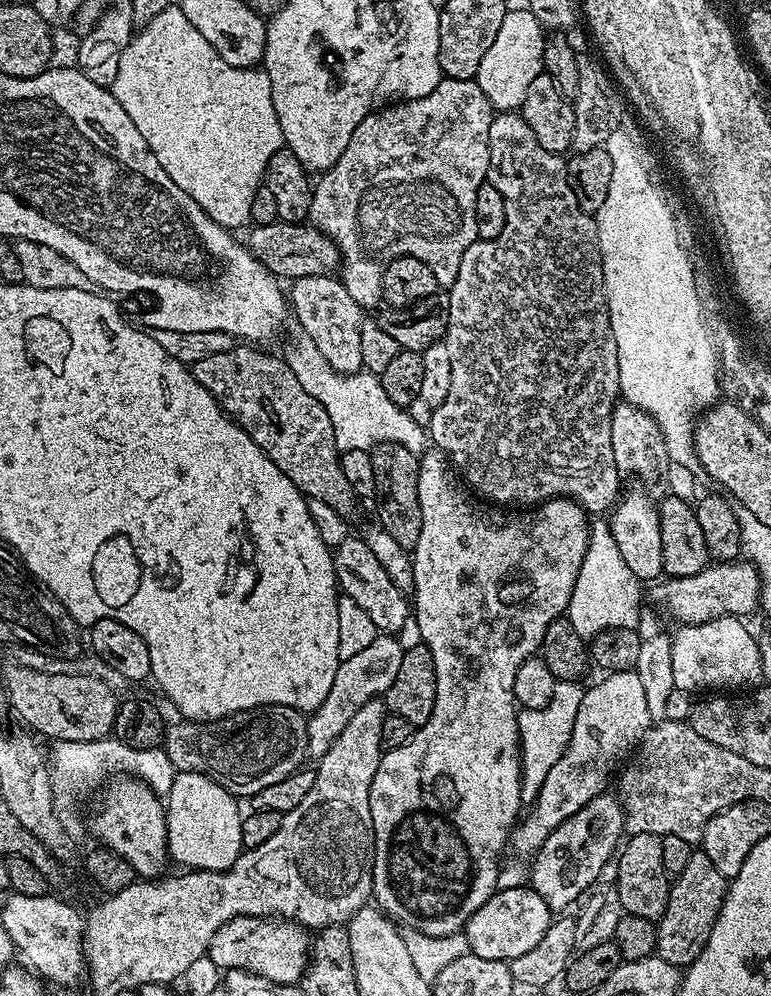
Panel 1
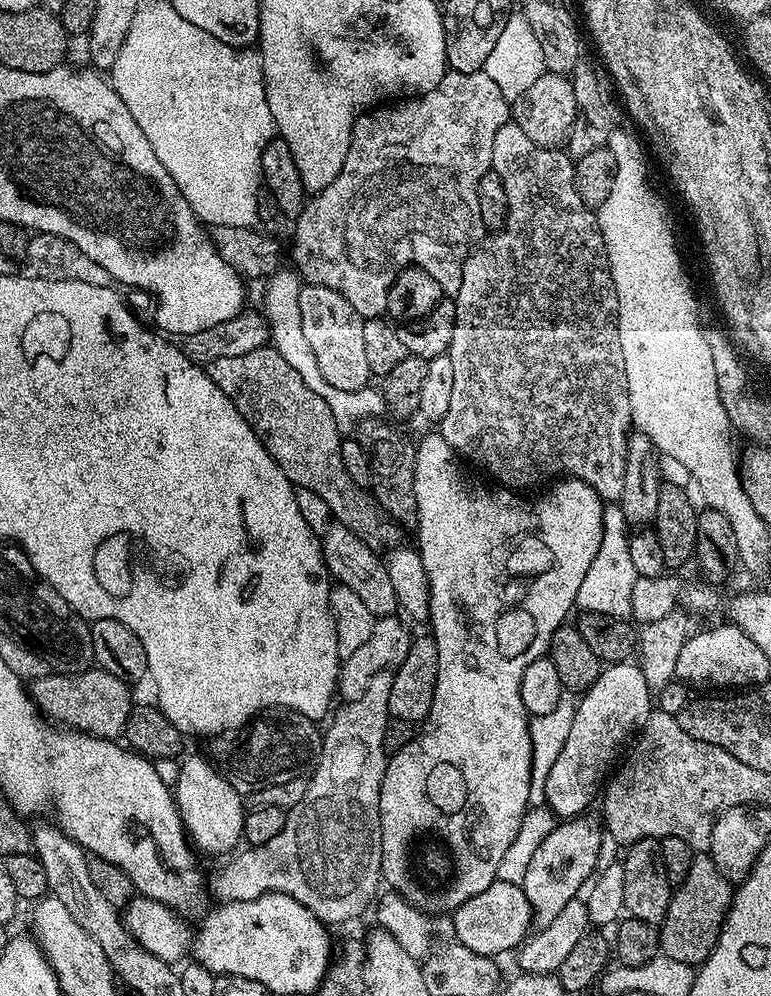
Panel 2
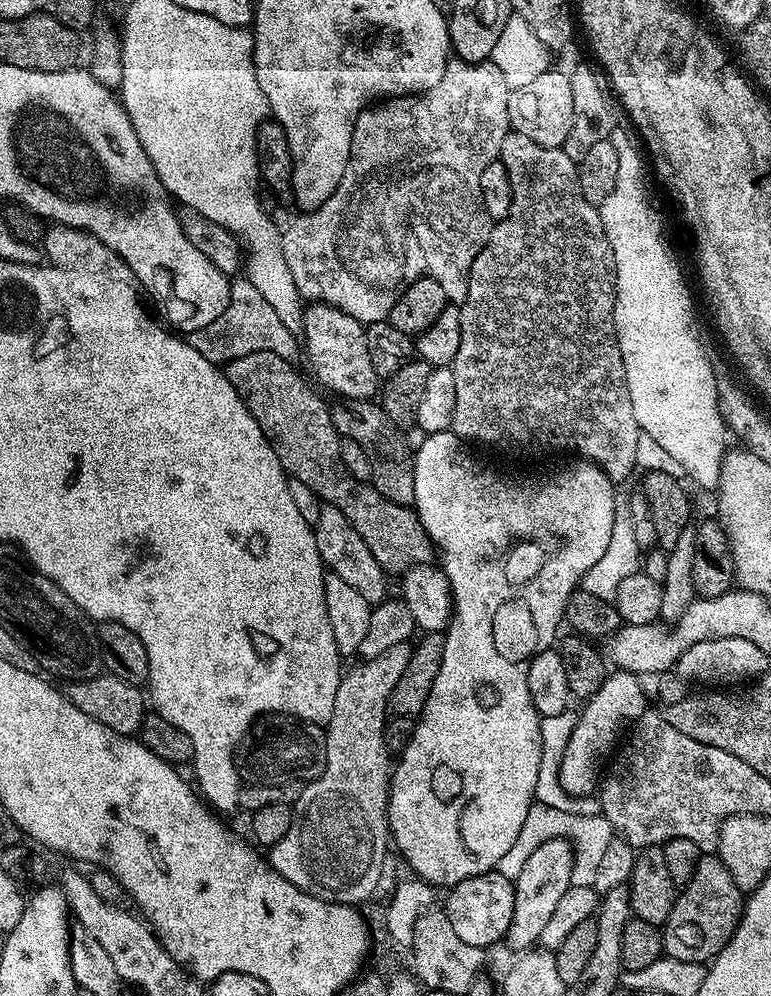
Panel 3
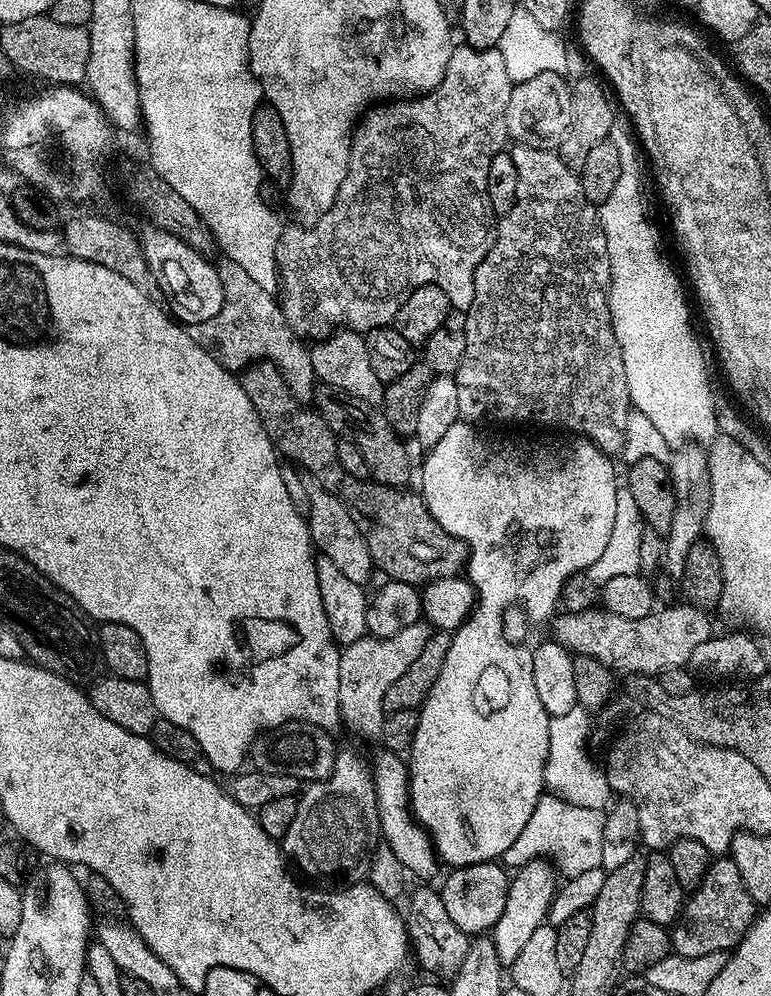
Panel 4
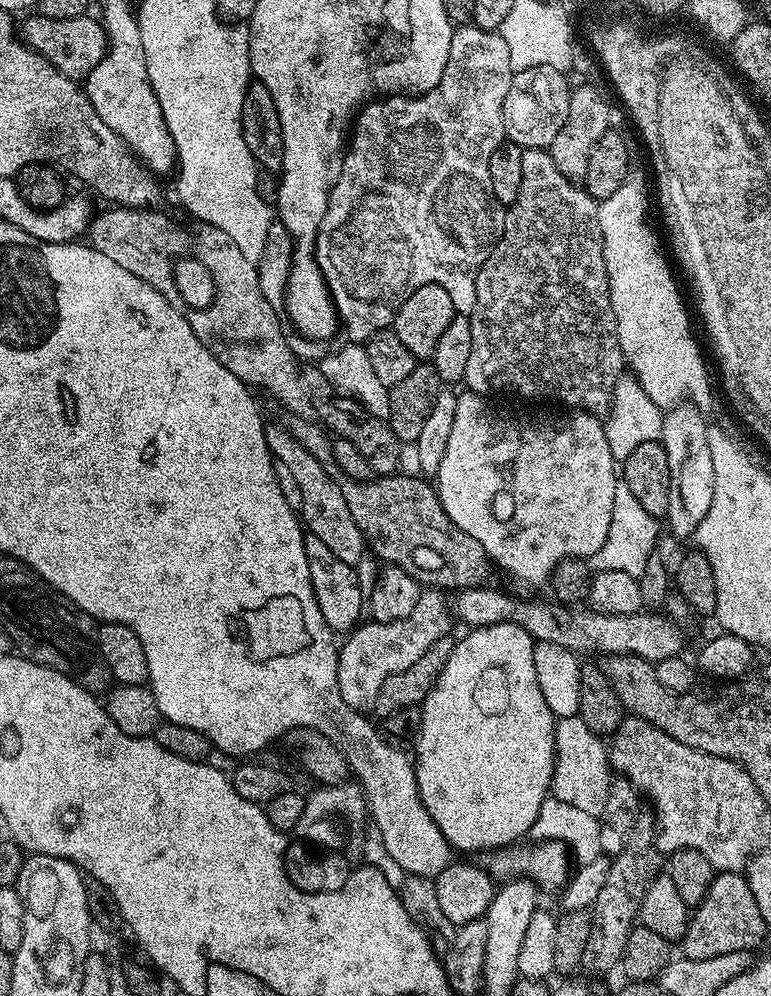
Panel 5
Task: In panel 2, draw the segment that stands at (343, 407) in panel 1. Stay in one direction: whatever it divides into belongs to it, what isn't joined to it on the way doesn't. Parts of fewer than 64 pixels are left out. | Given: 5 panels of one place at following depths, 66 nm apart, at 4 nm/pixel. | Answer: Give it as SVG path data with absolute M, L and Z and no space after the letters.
M281 267L273 272L267 277L265 283L268 285L264 288L262 312L268 322L271 347L276 348L278 354L282 354L287 364L301 376L302 382L306 382L306 386L310 386L310 390L314 390L314 394L318 394L318 398L322 398L322 402L330 406L330 414L334 414L336 424L340 429L352 430L362 420L383 417L386 412L384 398L377 389L375 392L375 387L338 390L338 386L330 386L330 382L322 378L322 370L318 370L318 361L315 360L314 353L310 351L308 339L304 337L302 331L302 310L298 306L298 294L302 287L302 280L291 267L288 267L289 269L287 267Z

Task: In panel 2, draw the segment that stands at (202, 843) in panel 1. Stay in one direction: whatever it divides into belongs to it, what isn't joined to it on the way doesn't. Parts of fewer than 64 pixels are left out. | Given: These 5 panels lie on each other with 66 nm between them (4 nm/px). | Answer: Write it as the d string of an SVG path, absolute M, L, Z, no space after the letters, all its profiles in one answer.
M207 759L204 760L188 760L180 764L180 777L174 785L180 820L184 823L189 841L201 853L231 853L237 847L235 844L241 843L244 835L246 804L240 793L234 790L234 786L230 786Z

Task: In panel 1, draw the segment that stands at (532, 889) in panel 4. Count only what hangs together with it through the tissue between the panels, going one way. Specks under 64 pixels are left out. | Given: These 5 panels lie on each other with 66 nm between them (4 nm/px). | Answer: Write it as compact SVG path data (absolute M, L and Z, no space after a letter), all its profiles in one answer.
M603 794L595 797L586 803L586 806L582 806L582 810L578 810L572 817L566 818L566 822L562 822L562 826L553 830L550 838L546 838L546 842L542 842L536 855L531 857L530 886L539 894L542 902L546 902L548 908L559 910L559 908L570 907L572 903L575 905L597 883L595 880L603 874L604 867L607 864L609 867L610 861L617 855L622 844L622 837L625 835L624 805L615 795L612 796Z

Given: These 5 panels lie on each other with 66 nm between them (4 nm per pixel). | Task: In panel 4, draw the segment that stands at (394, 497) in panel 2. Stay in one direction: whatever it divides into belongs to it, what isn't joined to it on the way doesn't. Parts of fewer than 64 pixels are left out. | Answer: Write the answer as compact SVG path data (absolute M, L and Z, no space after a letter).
M327 386L317 387L316 401L314 407L320 416L330 426L330 430L340 440L349 440L358 446L362 458L366 458L368 476L375 483L384 488L403 489L408 479L413 479L414 464L408 457L408 448L405 441L386 422L383 411L379 407L369 406L360 403L358 400L351 399L343 394L337 394Z

